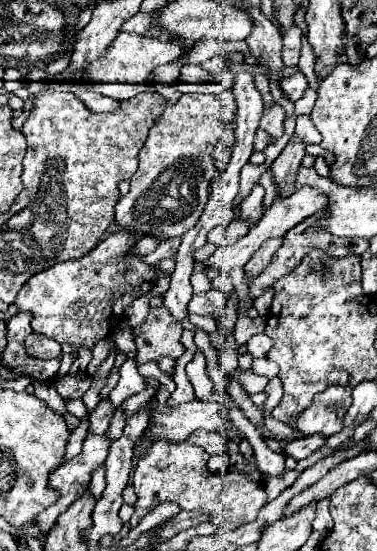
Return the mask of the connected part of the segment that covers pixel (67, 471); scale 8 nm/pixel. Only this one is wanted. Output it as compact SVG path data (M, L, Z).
M86 435L86 439L84 439L84 447L82 447L82 453L76 455L74 459L70 459L68 463L60 465L60 467L52 473L48 485L54 487L54 489L58 489L62 495L60 495L60 499L58 499L52 507L48 507L48 509L44 511L44 515L38 515L40 519L38 519L36 525L40 527L40 531L42 531L44 535L54 527L58 515L64 513L64 511L66 511L76 499L80 499L80 497L86 493L86 489L90 487L92 473L94 473L98 467L104 467L104 459L106 459L106 453L108 453L108 447L110 447L110 445L112 445L112 439L108 439L106 435Z

